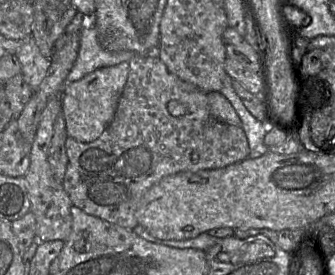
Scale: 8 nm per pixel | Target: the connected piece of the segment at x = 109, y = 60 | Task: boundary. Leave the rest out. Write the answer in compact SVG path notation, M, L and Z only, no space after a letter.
M92 16L87 19L86 26L81 30L78 55L68 73L68 82L80 80L87 74L102 67L129 62L138 55L132 51L109 51L105 49L100 43L98 30L91 18Z

